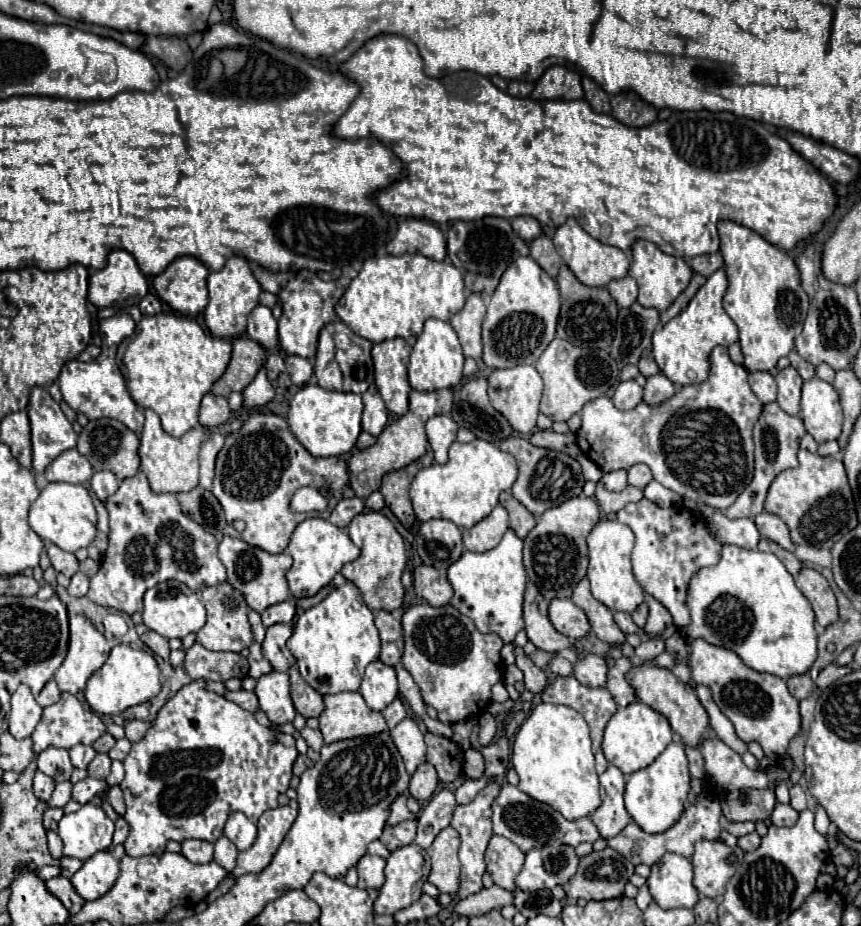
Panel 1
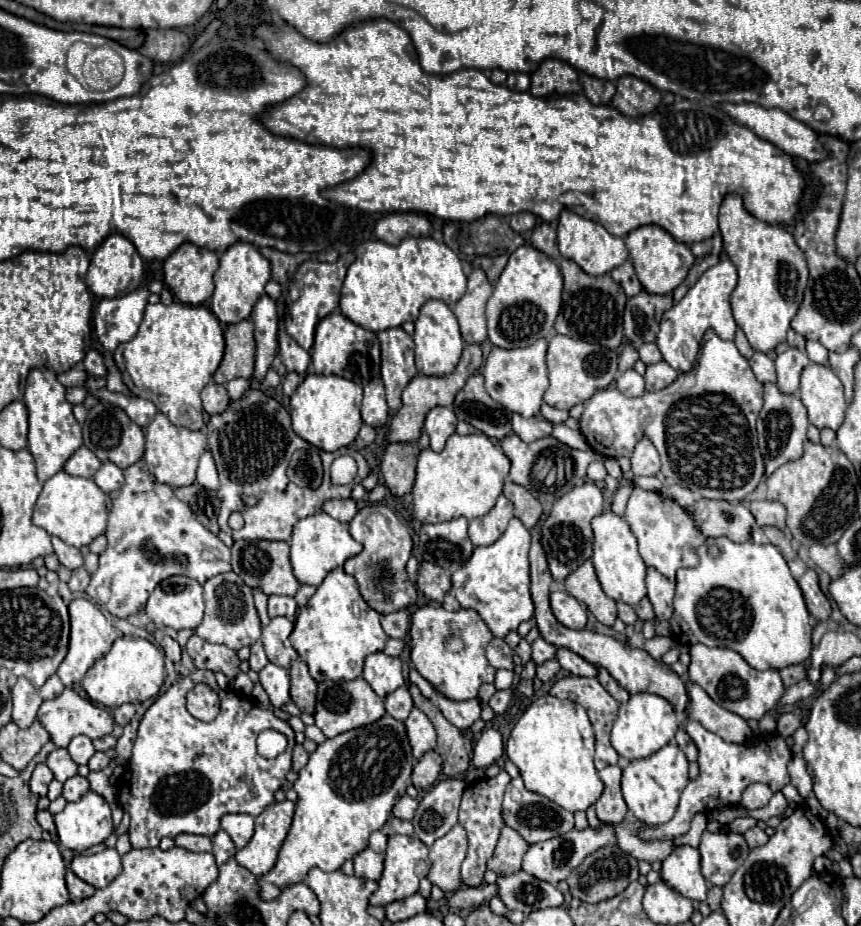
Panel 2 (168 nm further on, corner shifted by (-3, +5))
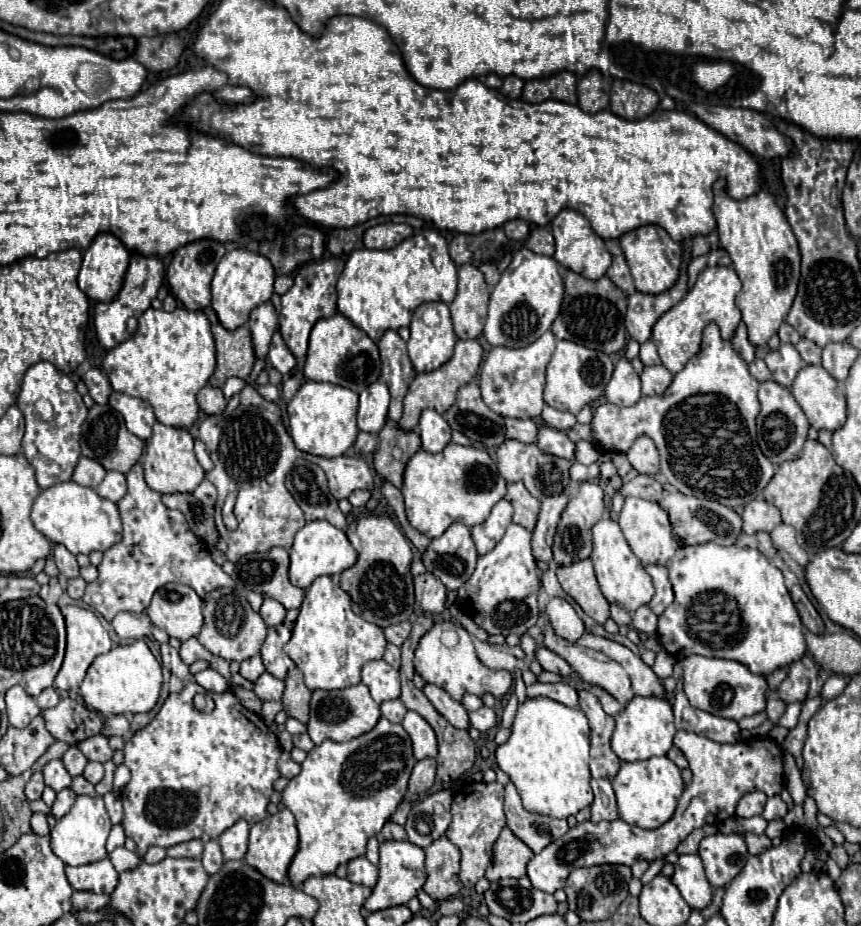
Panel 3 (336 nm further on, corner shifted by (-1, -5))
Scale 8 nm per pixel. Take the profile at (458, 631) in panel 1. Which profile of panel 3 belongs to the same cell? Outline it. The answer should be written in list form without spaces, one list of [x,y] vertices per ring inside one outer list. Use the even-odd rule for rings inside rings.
[[[437,622],[421,640],[419,646],[415,650],[415,672],[429,684],[435,684],[439,688],[443,688],[453,700],[461,702],[463,696],[469,694],[477,694],[477,696],[485,696],[491,694],[495,698],[505,696],[507,690],[513,684],[513,676],[507,670],[491,670],[487,668],[475,652],[475,644],[473,644],[473,636],[459,624],[455,622]],[[445,630],[455,630],[459,636],[459,642],[451,648],[443,646],[441,642],[441,634]]]

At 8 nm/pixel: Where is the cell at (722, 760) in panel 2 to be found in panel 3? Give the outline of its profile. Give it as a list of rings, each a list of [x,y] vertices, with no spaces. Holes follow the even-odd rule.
[[[679,730],[675,734],[675,746],[689,760],[693,780],[685,786],[677,810],[669,822],[655,830],[631,826],[621,818],[599,824],[593,824],[591,820],[581,822],[577,824],[577,828],[571,828],[563,838],[551,842],[529,860],[527,876],[531,884],[543,892],[553,894],[555,890],[565,886],[565,880],[573,868],[597,864],[633,866],[637,860],[653,862],[667,852],[673,852],[679,842],[683,842],[695,828],[701,828],[705,824],[719,824],[731,818],[741,796],[753,790],[761,790],[771,798],[773,794],[781,794],[783,790],[783,750],[767,736],[737,744],[717,744],[705,736]]]

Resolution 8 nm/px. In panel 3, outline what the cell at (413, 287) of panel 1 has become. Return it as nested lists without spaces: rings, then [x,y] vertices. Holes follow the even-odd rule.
[[[429,228],[391,250],[361,248],[351,252],[337,282],[337,310],[375,342],[387,330],[409,326],[415,308],[423,302],[451,304],[455,296],[457,266],[449,258],[445,238]]]

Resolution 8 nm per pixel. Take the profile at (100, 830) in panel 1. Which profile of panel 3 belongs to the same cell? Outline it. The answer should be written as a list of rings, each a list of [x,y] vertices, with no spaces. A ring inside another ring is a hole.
[[[77,796],[73,808],[57,820],[57,824],[51,830],[51,848],[53,852],[69,866],[81,866],[81,864],[91,864],[107,856],[105,852],[105,842],[111,832],[111,820],[109,814],[103,806],[101,798],[91,798],[91,796]]]

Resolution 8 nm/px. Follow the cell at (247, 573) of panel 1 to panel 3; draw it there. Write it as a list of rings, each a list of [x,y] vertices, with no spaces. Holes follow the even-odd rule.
[[[271,548],[269,552],[253,552],[253,554],[247,554],[247,556],[241,556],[235,564],[235,572],[231,574],[231,578],[235,580],[237,588],[243,588],[243,590],[253,590],[261,596],[267,596],[267,598],[273,598],[277,602],[281,602],[287,610],[291,608],[299,608],[303,598],[305,598],[305,590],[301,588],[295,588],[291,582],[289,582],[289,576],[287,576],[287,570],[289,570],[289,554],[285,548]]]

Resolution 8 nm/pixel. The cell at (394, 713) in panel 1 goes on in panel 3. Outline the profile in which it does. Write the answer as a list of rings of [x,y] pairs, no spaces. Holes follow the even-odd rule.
[[[397,698],[397,700],[389,700],[389,702],[383,702],[381,704],[381,712],[387,720],[391,720],[393,724],[401,724],[405,714],[407,714],[407,708],[403,706],[403,702]]]

